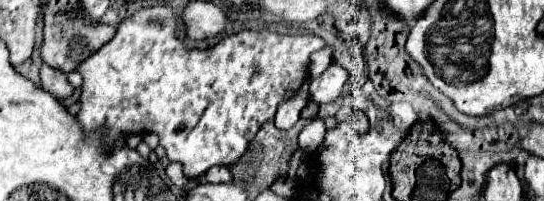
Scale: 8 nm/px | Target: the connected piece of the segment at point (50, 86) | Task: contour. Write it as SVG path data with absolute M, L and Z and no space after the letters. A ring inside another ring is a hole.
M47 64L41 68L41 86L47 92L55 94L57 98L69 98L73 94L73 90L75 90L61 70L55 70L55 68L47 66Z

